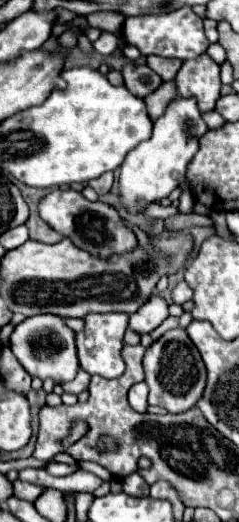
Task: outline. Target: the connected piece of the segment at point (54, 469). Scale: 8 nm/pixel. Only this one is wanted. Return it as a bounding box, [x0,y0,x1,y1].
[46,463,80,477]

